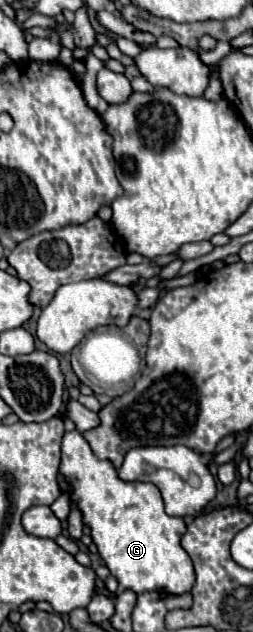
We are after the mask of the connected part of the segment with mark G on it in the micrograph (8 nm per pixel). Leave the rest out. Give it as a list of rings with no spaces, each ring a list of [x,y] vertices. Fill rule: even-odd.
[[[80,431],[64,435],[58,473],[66,479],[70,501],[82,513],[82,523],[90,529],[100,557],[118,579],[118,591],[132,589],[134,593],[144,593],[160,589],[164,593],[180,595],[192,589],[192,561],[180,545],[186,523],[182,517],[172,517],[164,511],[164,501],[156,485],[122,481],[112,461],[96,457]]]

